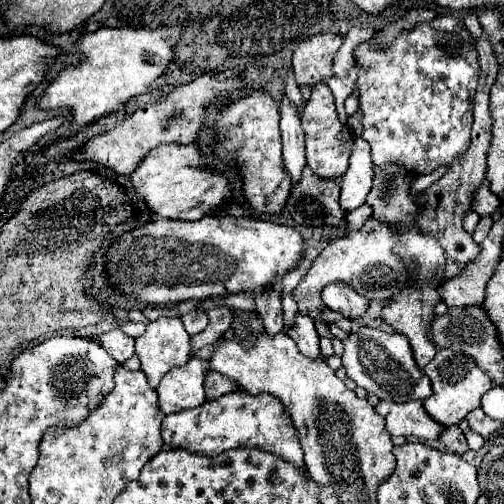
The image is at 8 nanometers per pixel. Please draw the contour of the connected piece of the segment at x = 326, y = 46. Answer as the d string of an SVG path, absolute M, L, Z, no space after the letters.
M321 32L305 38L293 52L293 70L297 84L313 86L323 76L333 76L331 64L339 46L341 46L339 34Z

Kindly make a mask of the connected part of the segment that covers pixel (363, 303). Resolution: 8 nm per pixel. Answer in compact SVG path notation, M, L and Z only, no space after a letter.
M333 282L327 284L321 292L323 304L335 312L341 312L349 318L357 318L367 310L369 300L365 300L363 296L359 296L353 286L345 284L345 282Z

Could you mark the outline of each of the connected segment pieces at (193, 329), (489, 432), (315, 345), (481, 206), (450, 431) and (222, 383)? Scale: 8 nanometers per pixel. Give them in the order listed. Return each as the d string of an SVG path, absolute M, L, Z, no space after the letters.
M193 308L189 314L181 316L181 320L183 320L185 330L187 330L191 336L193 336L193 334L203 332L203 330L205 330L205 326L209 324L209 320L207 320L207 312L205 312L205 310L201 310L201 308Z
M481 408L473 410L467 414L467 422L471 426L473 432L481 434L485 440L493 440L499 436L499 430L503 430L503 422L497 422L493 418L489 418Z
M297 312L293 324L287 328L287 334L297 342L297 348L309 356L309 358L319 358L321 350L319 350L319 334L315 332L313 320L309 320L309 316Z
M485 178L481 182L481 186L473 192L473 210L479 214L479 216L491 216L497 208L499 208L501 200L489 190L489 180Z
M447 426L447 428L439 434L439 442L445 444L447 450L457 452L457 454L463 454L463 452L469 450L467 440L465 440L463 432L459 430L459 426Z
M209 370L205 374L205 394L207 394L207 400L215 400L223 394L229 394L233 390L243 390L239 384L235 384L233 380L229 380L227 376L219 374L219 372L213 372Z

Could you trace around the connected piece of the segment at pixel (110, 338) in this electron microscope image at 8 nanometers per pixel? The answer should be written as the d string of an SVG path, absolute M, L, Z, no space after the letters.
M119 328L111 330L107 334L101 336L101 346L119 362L129 360L135 354L135 346L133 346L133 338L129 338L127 334L123 334Z

